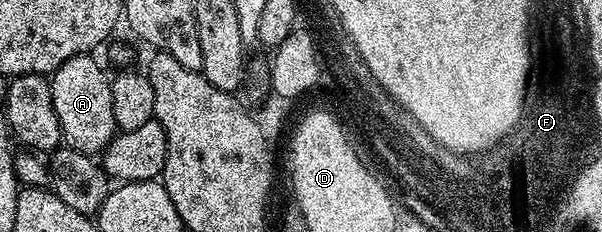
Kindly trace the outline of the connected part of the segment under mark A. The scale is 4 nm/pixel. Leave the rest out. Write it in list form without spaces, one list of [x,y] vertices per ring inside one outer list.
[[[92,55],[76,56],[63,62],[51,73],[51,102],[55,102],[55,114],[59,114],[62,141],[68,147],[96,157],[104,153],[119,129],[115,122],[115,110],[111,106],[110,77],[93,61]]]

